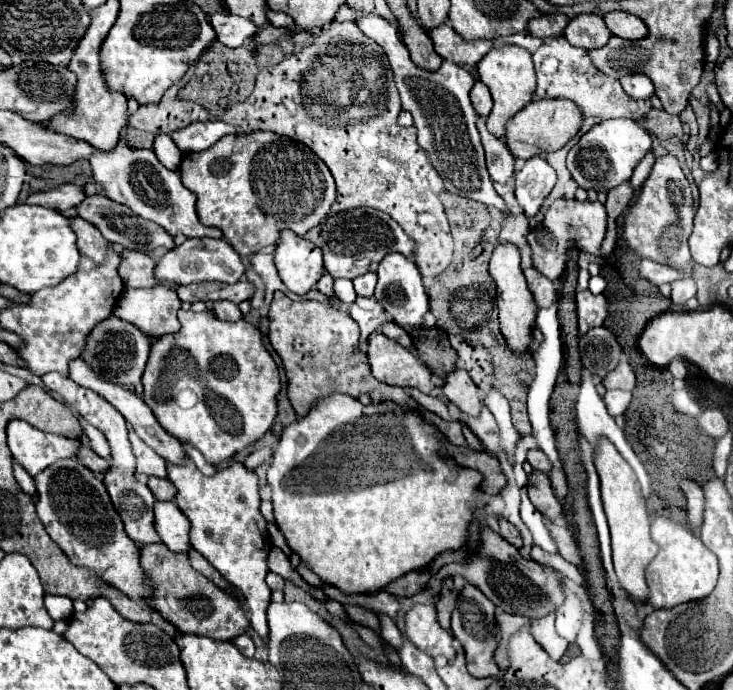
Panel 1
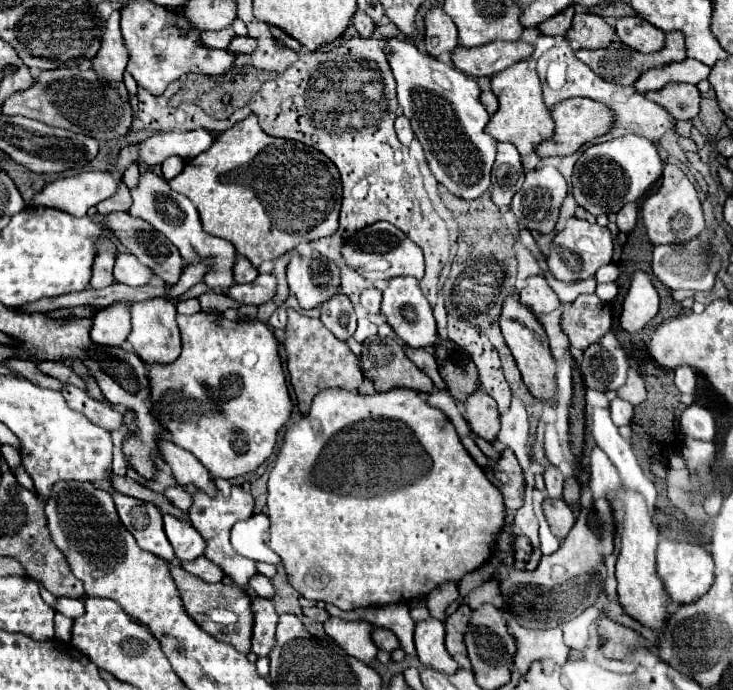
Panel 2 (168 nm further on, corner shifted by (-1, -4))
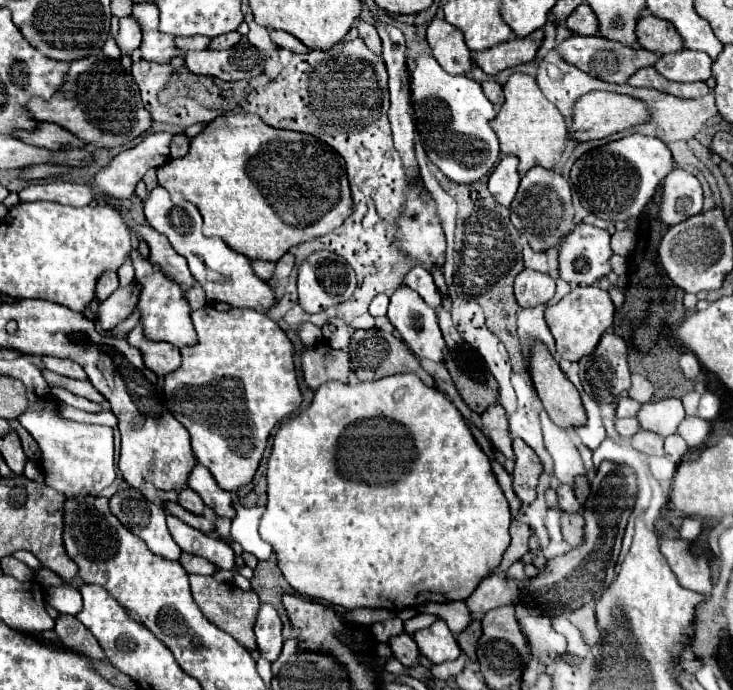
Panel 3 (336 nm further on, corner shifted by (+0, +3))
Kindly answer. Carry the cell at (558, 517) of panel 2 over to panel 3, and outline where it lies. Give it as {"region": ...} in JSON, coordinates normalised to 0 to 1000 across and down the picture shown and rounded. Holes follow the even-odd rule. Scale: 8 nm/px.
{"region":[[[767,742],[767,777],[778,791],[789,791],[797,774],[797,751],[791,745]]]}

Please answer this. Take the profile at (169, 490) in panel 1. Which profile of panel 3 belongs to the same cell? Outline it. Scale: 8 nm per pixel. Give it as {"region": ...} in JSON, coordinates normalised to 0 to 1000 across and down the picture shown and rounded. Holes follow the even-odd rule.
{"region":[[[254,707],[254,710],[248,710],[248,713],[243,716],[243,730],[248,730],[248,733],[251,733],[254,739],[259,739],[262,745],[278,745],[278,739],[281,739],[276,722],[273,722],[265,710],[259,710],[259,707]]]}

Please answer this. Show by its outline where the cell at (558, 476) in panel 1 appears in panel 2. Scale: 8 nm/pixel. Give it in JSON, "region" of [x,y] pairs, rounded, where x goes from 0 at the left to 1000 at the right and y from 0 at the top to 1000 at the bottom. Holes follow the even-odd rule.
{"region":[[[776,691],[771,694],[771,703],[768,703],[768,726],[784,741],[790,738],[790,697],[784,691]]]}

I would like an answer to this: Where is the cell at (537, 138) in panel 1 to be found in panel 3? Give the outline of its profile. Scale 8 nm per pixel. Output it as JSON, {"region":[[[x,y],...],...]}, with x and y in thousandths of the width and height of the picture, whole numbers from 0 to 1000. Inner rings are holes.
{"region":[[[805,133],[786,148],[783,171],[775,186],[775,194],[789,206],[819,203],[819,200],[829,200],[832,194],[865,186],[865,183],[884,177],[884,174],[887,174],[887,162],[876,145],[868,145],[862,139],[838,136],[838,133]]]}

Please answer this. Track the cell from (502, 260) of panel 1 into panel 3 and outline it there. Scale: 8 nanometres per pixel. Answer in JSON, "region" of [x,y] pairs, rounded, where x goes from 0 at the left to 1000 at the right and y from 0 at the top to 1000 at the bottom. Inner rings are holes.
{"region":[[[731,499],[726,507],[726,528],[723,528],[723,542],[729,551],[729,562],[734,568],[734,577],[742,588],[742,594],[748,597],[750,609],[764,617],[764,620],[778,620],[778,617],[797,617],[799,614],[799,597],[791,580],[789,565],[783,562],[783,557],[769,545],[769,539],[764,536],[764,530],[759,528],[759,522],[753,519],[753,513],[739,501]]]}

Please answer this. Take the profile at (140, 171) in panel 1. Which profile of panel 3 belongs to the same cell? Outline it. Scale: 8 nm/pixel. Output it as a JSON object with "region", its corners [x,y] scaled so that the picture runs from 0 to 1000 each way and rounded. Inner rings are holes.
{"region":[[[216,270],[205,278],[202,290],[196,293],[196,310],[202,325],[218,339],[224,339],[229,351],[235,354],[235,359],[256,377],[259,394],[265,397],[270,412],[278,417],[284,441],[308,438],[319,446],[325,443],[347,446],[357,452],[366,452],[374,441],[379,441],[374,429],[374,417],[347,397],[341,377],[336,371],[311,359],[308,351],[303,351],[300,345],[281,345],[276,339],[276,313],[265,296],[251,293],[248,299],[237,299],[229,278]],[[286,394],[297,394],[297,397],[286,397]]]}

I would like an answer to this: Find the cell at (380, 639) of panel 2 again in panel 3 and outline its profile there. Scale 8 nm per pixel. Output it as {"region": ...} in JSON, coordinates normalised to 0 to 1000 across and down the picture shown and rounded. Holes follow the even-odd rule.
{"region":[[[546,919],[540,925],[532,928],[532,939],[538,945],[538,951],[557,968],[568,965],[570,962],[570,951],[573,951],[573,942],[568,936],[568,930],[562,928],[562,922],[557,919]]]}

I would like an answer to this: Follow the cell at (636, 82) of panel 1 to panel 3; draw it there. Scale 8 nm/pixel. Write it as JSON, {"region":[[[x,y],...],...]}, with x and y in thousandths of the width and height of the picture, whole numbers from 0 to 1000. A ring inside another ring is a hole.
{"region":[[[930,72],[922,78],[900,81],[892,99],[911,116],[920,119],[950,119],[971,110],[971,84],[963,75]]]}

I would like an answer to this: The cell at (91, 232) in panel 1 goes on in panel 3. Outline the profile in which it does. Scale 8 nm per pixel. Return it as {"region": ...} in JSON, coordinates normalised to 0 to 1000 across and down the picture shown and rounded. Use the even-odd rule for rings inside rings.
{"region":[[[142,394],[139,403],[134,406],[134,414],[131,414],[131,432],[134,432],[134,438],[142,438],[158,417],[161,417],[161,400],[158,400],[158,394]]]}

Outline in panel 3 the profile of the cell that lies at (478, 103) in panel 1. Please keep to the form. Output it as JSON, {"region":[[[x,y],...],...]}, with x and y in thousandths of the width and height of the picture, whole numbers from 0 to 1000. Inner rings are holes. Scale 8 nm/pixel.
{"region":[[[658,119],[658,130],[660,130],[663,142],[666,142],[677,157],[685,154],[688,136],[685,136],[685,125],[682,125],[679,119]]]}

